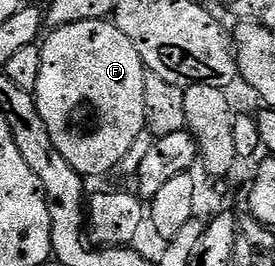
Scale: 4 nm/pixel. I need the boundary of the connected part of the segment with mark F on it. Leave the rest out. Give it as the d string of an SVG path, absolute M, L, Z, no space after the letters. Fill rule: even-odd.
M110 20L105 21L86 21L85 23L73 23L72 25L60 25L50 30L52 33L46 34L45 40L42 42L41 48L41 79L37 81L37 87L33 94L37 103L37 111L41 115L41 119L45 119L45 127L49 131L49 135L53 139L54 146L57 147L59 154L67 160L69 167L73 167L73 171L77 171L85 179L91 177L99 177L102 173L107 173L110 169L115 169L127 156L131 153L131 148L139 141L139 136L145 133L147 129L145 115L145 79L146 72L141 55L137 51L137 47L133 47L133 43L119 30Z

